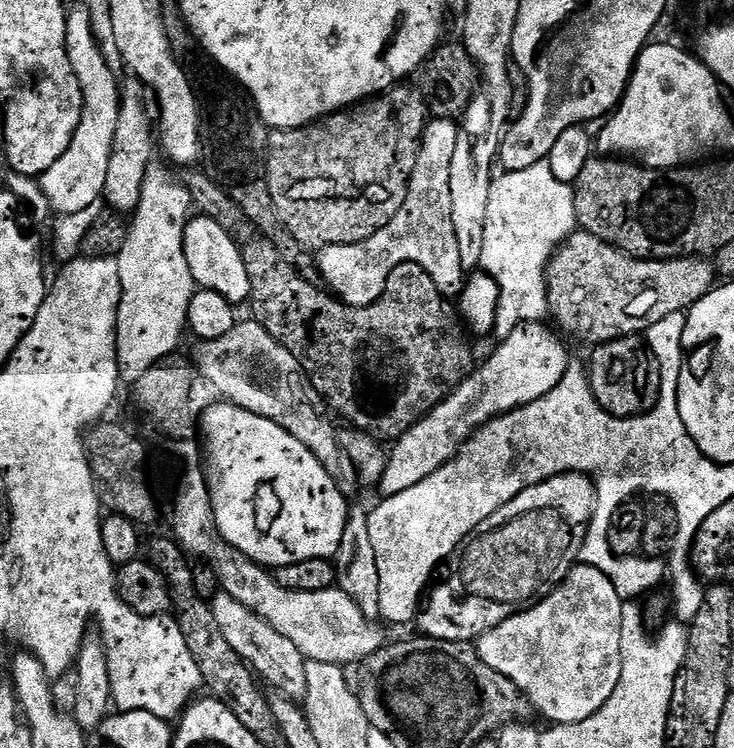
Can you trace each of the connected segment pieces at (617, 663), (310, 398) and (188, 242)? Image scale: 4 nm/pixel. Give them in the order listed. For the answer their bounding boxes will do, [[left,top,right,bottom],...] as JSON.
[[474,564,625,725],[194,318,362,498],[184,214,252,306]]

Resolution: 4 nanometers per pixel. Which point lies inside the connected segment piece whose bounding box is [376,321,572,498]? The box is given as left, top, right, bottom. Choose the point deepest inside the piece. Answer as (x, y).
(531, 361)

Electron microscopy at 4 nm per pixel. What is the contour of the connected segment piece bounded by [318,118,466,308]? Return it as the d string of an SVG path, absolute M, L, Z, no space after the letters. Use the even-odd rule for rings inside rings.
M433 119L424 129L424 138L420 145L418 162L414 166L414 174L410 178L406 202L402 202L398 214L394 214L394 218L386 227L362 242L326 246L319 249L319 275L322 280L324 276L325 282L323 281L323 283L344 303L355 308L370 306L386 290L392 271L406 262L414 262L418 266L422 266L426 270L426 274L430 274L430 278L434 278L438 290L444 296L459 297L466 279L466 265L462 262L462 254L458 254L458 234L454 234L454 202L450 198L450 166L454 162L454 152L458 150L460 134L461 129L456 120Z

